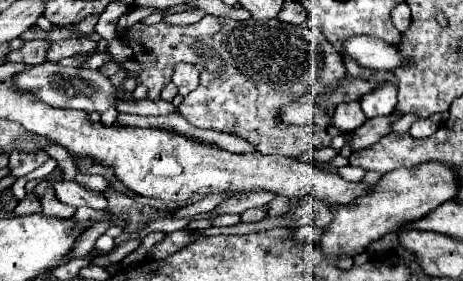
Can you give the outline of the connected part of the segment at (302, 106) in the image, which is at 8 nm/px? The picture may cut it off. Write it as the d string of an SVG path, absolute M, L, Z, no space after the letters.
M300 96L296 102L288 104L282 108L282 120L286 124L298 124L306 126L312 120L312 106L310 106L310 96Z

